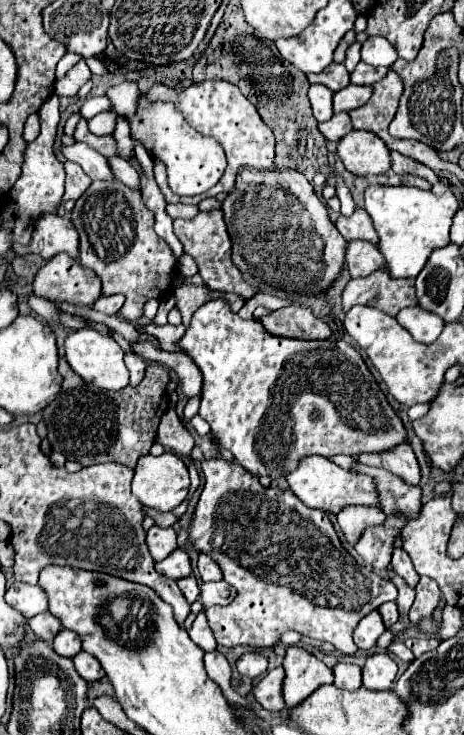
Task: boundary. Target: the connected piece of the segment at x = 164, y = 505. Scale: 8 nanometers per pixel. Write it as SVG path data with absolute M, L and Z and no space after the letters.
M171 451L159 457L153 455L139 457L135 467L135 477L133 477L133 495L139 499L141 505L157 511L171 511L181 501L185 501L187 493L189 493L189 471L181 457L177 457Z

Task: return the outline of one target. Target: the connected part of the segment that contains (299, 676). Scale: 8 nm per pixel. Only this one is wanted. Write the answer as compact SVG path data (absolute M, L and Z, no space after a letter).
M295 645L289 647L283 667L285 667L283 697L287 701L287 707L295 707L297 703L301 703L319 685L333 683L333 671L303 647Z

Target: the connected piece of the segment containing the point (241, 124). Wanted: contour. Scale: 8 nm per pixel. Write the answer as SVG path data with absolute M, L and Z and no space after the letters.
M199 81L199 83L191 83L191 85L181 85L177 89L171 89L167 85L153 85L149 91L147 91L147 97L149 101L169 101L177 107L177 111L183 113L185 121L195 127L201 135L207 135L207 137L213 137L221 143L221 147L225 149L225 155L227 155L227 169L221 177L221 181L209 189L207 193L201 193L201 195L195 195L195 197L179 197L175 195L169 185L167 185L167 173L165 173L165 165L157 159L153 159L153 173L155 173L155 181L161 189L161 193L165 195L165 201L167 203L199 203L207 197L215 197L219 193L229 193L233 187L235 187L235 177L237 177L237 169L239 167L255 167L259 171L267 171L267 169L273 169L275 163L273 163L273 157L275 157L275 137L273 137L273 131L271 127L261 119L261 115L257 113L255 105L239 91L237 85L229 83L229 81Z

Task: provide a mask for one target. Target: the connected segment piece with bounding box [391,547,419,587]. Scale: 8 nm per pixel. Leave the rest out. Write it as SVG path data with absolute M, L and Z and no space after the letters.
M393 547L393 561L391 561L391 569L393 569L393 573L401 575L401 577L411 585L411 587L417 585L419 575L417 575L417 571L413 569L411 557L409 557L409 553L407 553L403 547Z

